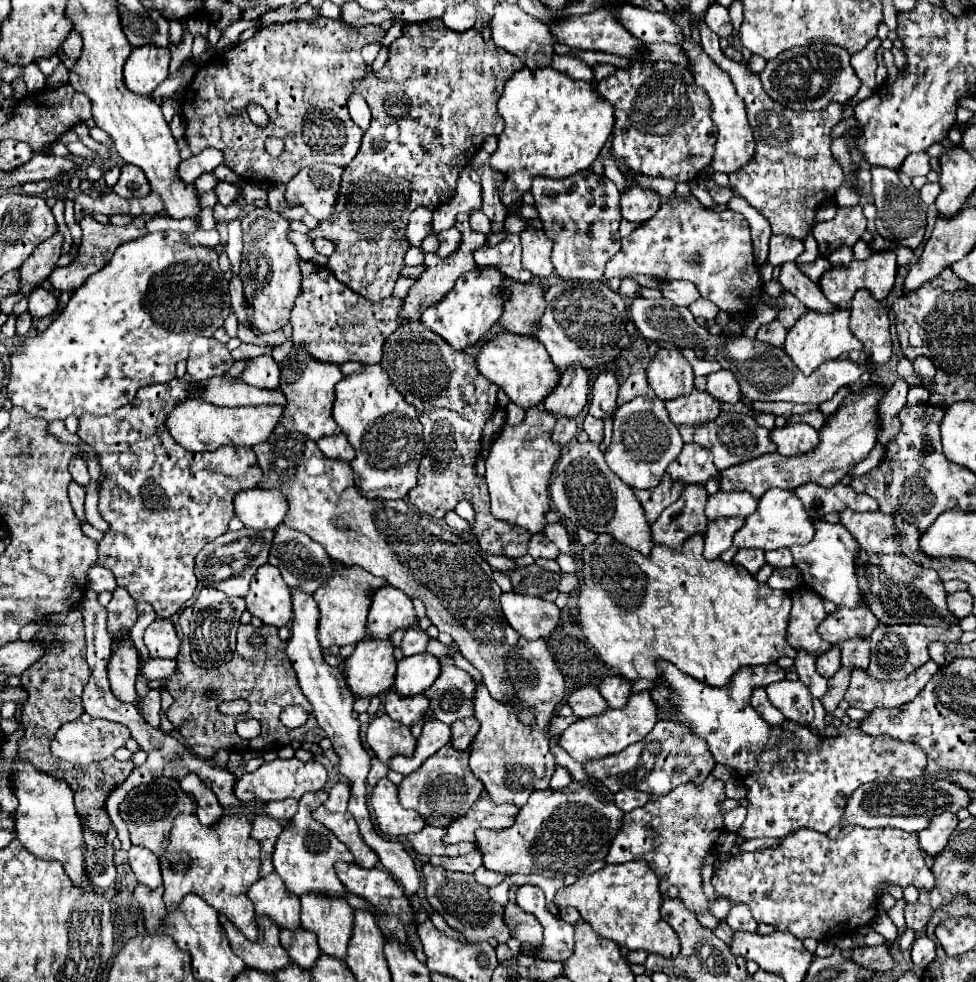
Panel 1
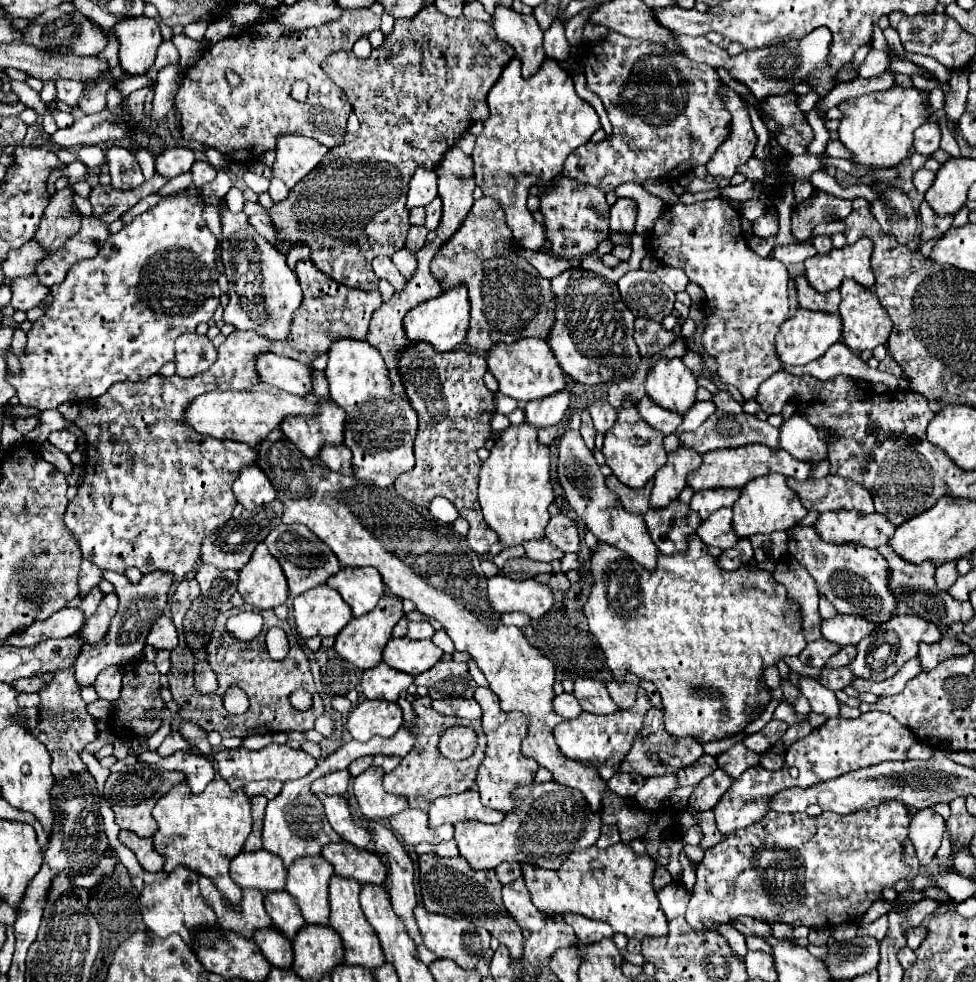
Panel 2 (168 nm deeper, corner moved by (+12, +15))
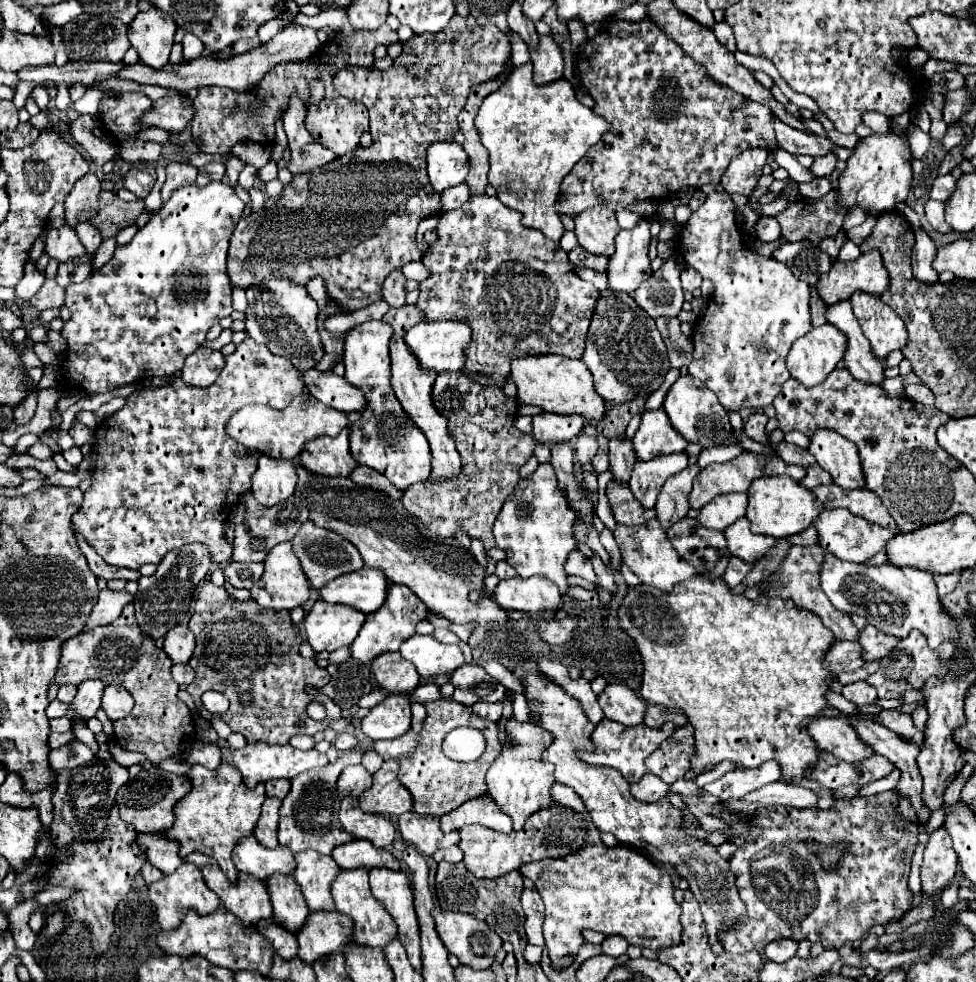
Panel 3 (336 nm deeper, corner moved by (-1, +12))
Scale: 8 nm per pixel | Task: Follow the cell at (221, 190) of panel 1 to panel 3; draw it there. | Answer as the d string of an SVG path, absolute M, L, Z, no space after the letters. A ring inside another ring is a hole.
M208 163L208 165L204 165L204 167L200 167L200 169L198 169L196 185L204 187L204 185L208 185L210 181L222 179L222 177L224 177L224 171L226 171L224 163Z

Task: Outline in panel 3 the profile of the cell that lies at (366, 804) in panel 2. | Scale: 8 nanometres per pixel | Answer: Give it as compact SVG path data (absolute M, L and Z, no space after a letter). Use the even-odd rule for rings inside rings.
M398 759L384 761L384 765L374 773L372 787L358 797L360 809L384 817L392 815L398 817L406 811L412 811L412 795L406 787L402 787L396 775L398 775Z

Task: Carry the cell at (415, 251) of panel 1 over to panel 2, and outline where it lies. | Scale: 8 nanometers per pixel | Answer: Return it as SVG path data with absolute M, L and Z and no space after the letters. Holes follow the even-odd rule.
M399 248L397 252L395 252L395 256L391 256L391 260L393 260L393 264L401 270L401 274L405 276L405 278L409 278L411 274L413 274L413 270L415 270L415 252L411 252L409 248Z

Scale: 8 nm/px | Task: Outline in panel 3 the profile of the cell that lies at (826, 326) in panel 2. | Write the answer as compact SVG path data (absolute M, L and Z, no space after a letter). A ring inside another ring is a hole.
M834 325L814 327L808 335L796 339L792 345L786 367L790 375L806 387L820 385L846 351L846 335Z

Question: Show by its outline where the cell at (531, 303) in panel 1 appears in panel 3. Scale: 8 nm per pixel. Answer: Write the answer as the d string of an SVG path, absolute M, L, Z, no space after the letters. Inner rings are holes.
M472 195L462 207L452 209L452 211L444 211L442 215L438 215L438 239L436 243L430 247L430 251L422 257L422 263L426 265L426 269L430 271L430 277L418 283L418 301L416 307L424 313L426 321L464 321L470 325L472 329L472 341L468 343L468 347L464 349L466 355L466 365L464 369L470 373L482 373L486 377L492 377L496 383L504 385L510 377L510 363L518 357L526 357L526 355L564 355L570 359L580 359L586 347L586 335L588 335L588 327L590 327L590 319L594 315L594 307L596 301L600 297L600 291L592 285L582 281L576 271L574 265L568 259L568 253L562 251L562 247L554 241L550 241L546 237L544 241L544 233L538 229L526 229L522 225L522 215L520 211L514 211L510 207L504 207L496 197L488 197L488 195Z

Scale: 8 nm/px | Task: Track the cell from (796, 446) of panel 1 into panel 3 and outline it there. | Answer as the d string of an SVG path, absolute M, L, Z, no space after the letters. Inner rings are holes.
M816 431L816 435L810 439L808 451L814 455L820 467L834 477L836 485L844 489L866 487L858 447L842 435L836 435L836 431Z

